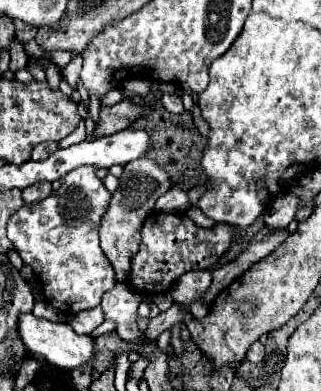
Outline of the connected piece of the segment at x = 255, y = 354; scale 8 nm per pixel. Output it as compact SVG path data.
M255 341L255 343L249 347L246 353L246 359L251 363L257 364L263 361L263 357L265 357L265 347L263 347L259 341Z

